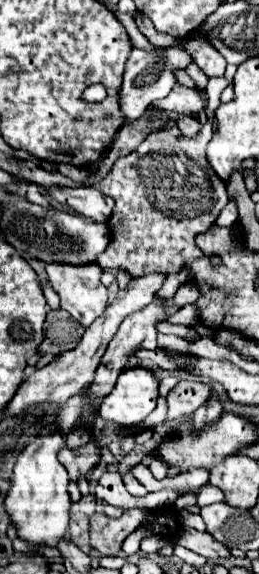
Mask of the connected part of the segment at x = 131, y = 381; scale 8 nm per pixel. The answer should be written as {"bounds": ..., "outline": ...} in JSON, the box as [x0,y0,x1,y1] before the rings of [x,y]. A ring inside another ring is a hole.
{"bounds":[100,367,160,425],"outline":[[[136,367],[120,373],[116,387],[100,407],[100,417],[118,425],[136,425],[148,417],[158,401],[160,381],[152,369]]]}

